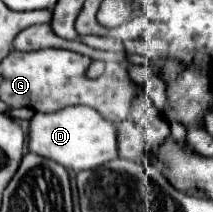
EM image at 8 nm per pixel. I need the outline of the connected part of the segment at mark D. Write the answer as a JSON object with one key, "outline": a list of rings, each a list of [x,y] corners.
{"outline":[[[71,105],[55,113],[35,113],[29,119],[29,151],[63,165],[67,171],[93,169],[117,157],[117,129],[85,105]]]}

